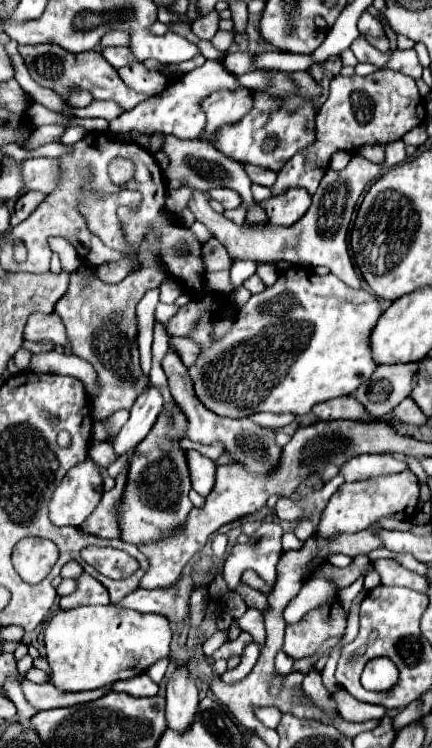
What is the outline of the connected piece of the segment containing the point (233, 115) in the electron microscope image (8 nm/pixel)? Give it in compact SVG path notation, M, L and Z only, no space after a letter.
M247 88L213 92L203 100L203 110L207 114L207 134L213 134L217 128L237 122L251 110L251 92Z

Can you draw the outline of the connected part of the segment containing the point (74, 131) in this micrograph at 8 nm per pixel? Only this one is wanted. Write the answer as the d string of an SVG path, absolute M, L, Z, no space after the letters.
M67 128L65 132L63 132L63 136L57 140L59 144L75 144L75 142L79 142L79 138L83 138L87 132L83 130L83 128Z

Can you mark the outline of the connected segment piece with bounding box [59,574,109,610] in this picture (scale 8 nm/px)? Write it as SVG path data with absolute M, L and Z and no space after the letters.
M83 574L77 578L77 590L69 596L63 596L59 600L59 608L71 610L71 608L85 606L85 604L109 604L107 588L89 574Z

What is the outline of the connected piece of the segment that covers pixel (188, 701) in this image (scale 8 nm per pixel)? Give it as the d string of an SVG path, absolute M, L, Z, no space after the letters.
M177 666L173 676L167 682L167 726L183 732L189 728L197 712L197 686L191 678L187 666Z

